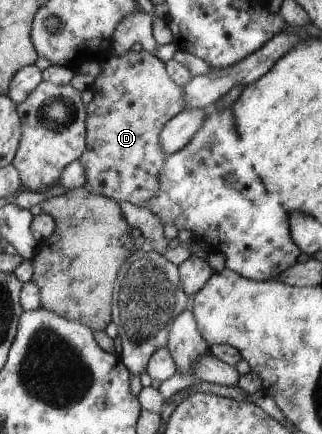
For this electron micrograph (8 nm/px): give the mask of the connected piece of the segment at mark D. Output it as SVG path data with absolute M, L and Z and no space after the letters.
M142 49L141 52L128 50L122 56L110 56L101 62L102 72L94 79L90 90L93 98L89 103L89 146L80 158L84 166L87 182L98 190L100 195L110 197L117 202L139 204L155 199L158 194L158 176L168 154L162 152L158 136L164 125L186 108L184 88L176 84L169 76L165 62Z

